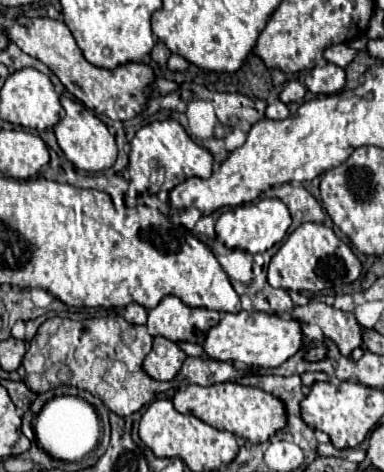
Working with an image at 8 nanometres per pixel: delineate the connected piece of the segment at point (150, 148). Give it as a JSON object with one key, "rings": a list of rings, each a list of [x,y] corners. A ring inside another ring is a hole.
{"rings":[[[155,121],[149,123],[145,127],[141,127],[135,137],[131,139],[131,151],[129,151],[129,175],[131,175],[131,183],[129,183],[129,195],[137,197],[141,193],[157,193],[159,189],[173,189],[175,185],[183,183],[185,177],[201,177],[207,179],[211,175],[211,167],[213,167],[213,155],[199,147],[197,143],[191,141],[191,137],[185,133],[185,129],[177,123],[177,121]],[[157,159],[161,163],[161,167],[165,167],[165,181],[163,185],[153,185],[149,175],[151,175],[151,167],[149,161]]]}

